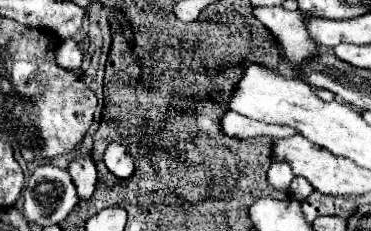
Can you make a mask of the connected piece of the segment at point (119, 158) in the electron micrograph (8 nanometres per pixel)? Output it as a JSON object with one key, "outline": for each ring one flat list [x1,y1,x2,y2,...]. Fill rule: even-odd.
{"outline":[[118,142,110,144,104,152,104,164,108,166,108,170,116,176,116,178,128,178,134,172,134,164,132,158,128,154,128,150]]}

